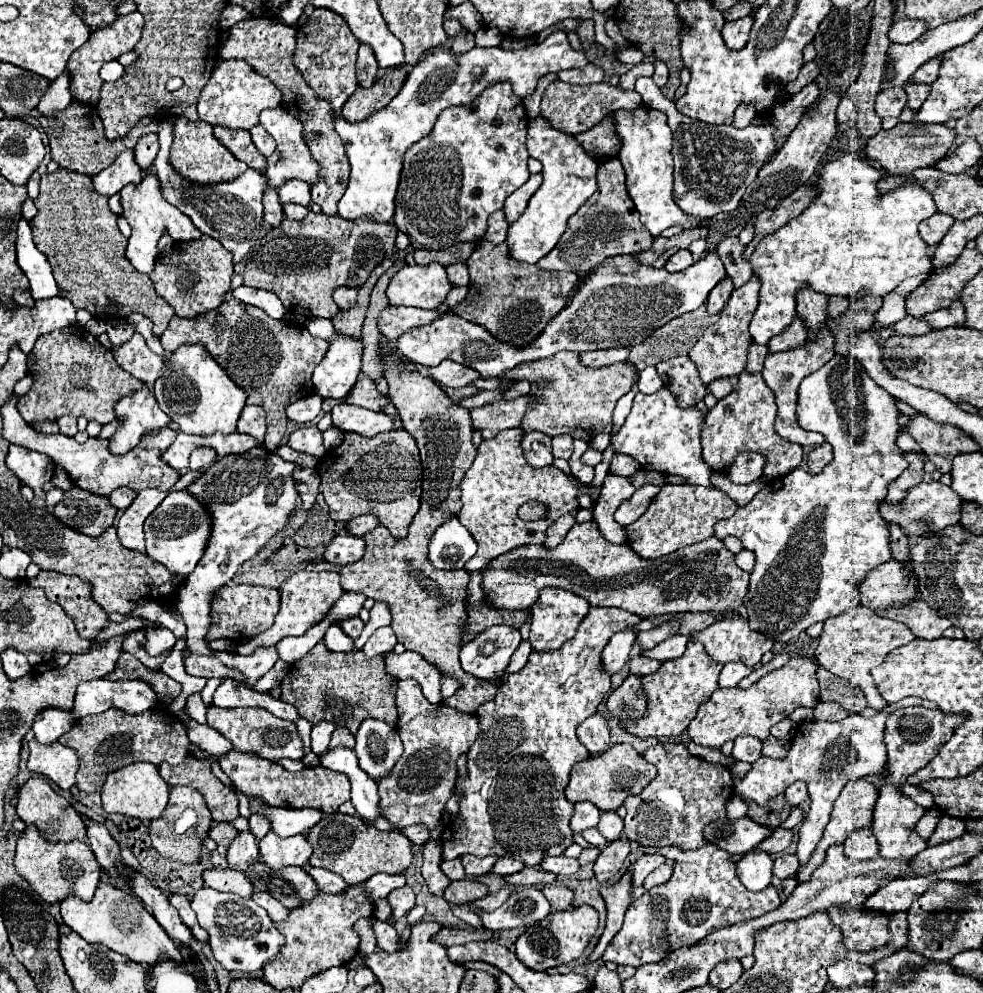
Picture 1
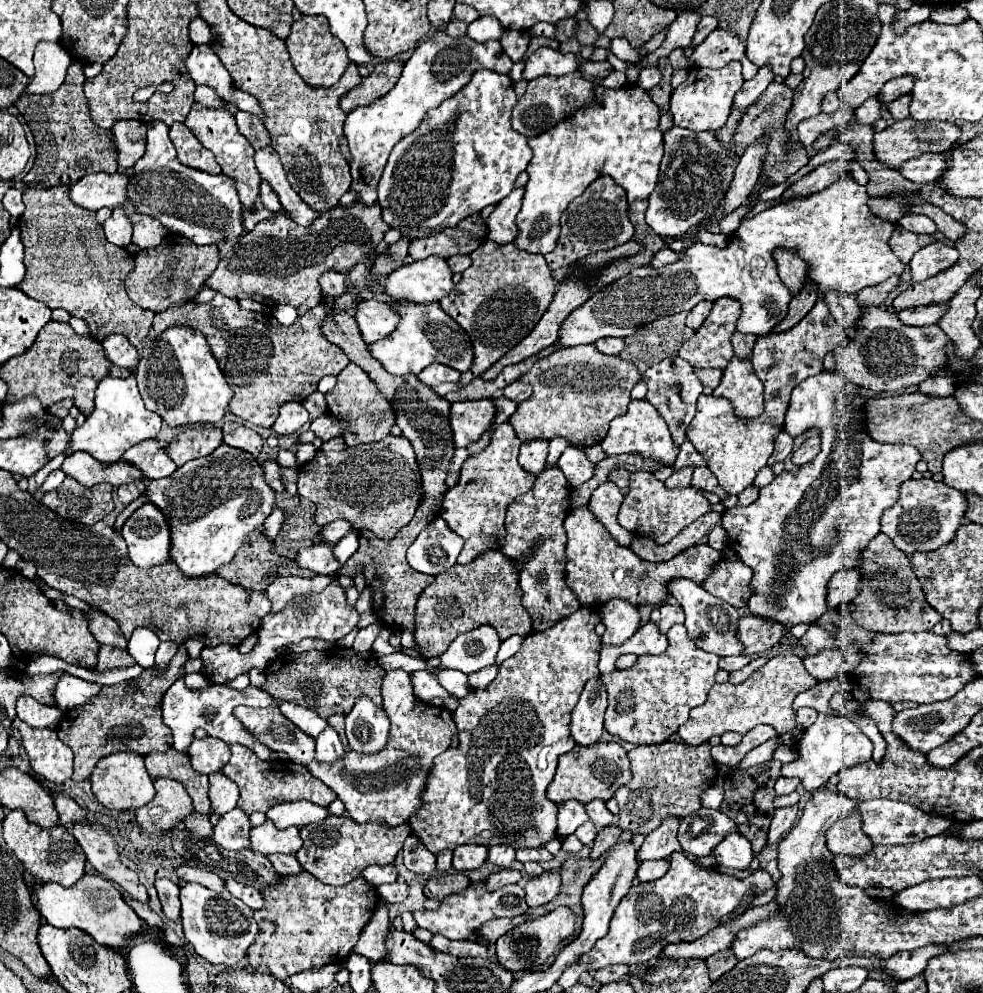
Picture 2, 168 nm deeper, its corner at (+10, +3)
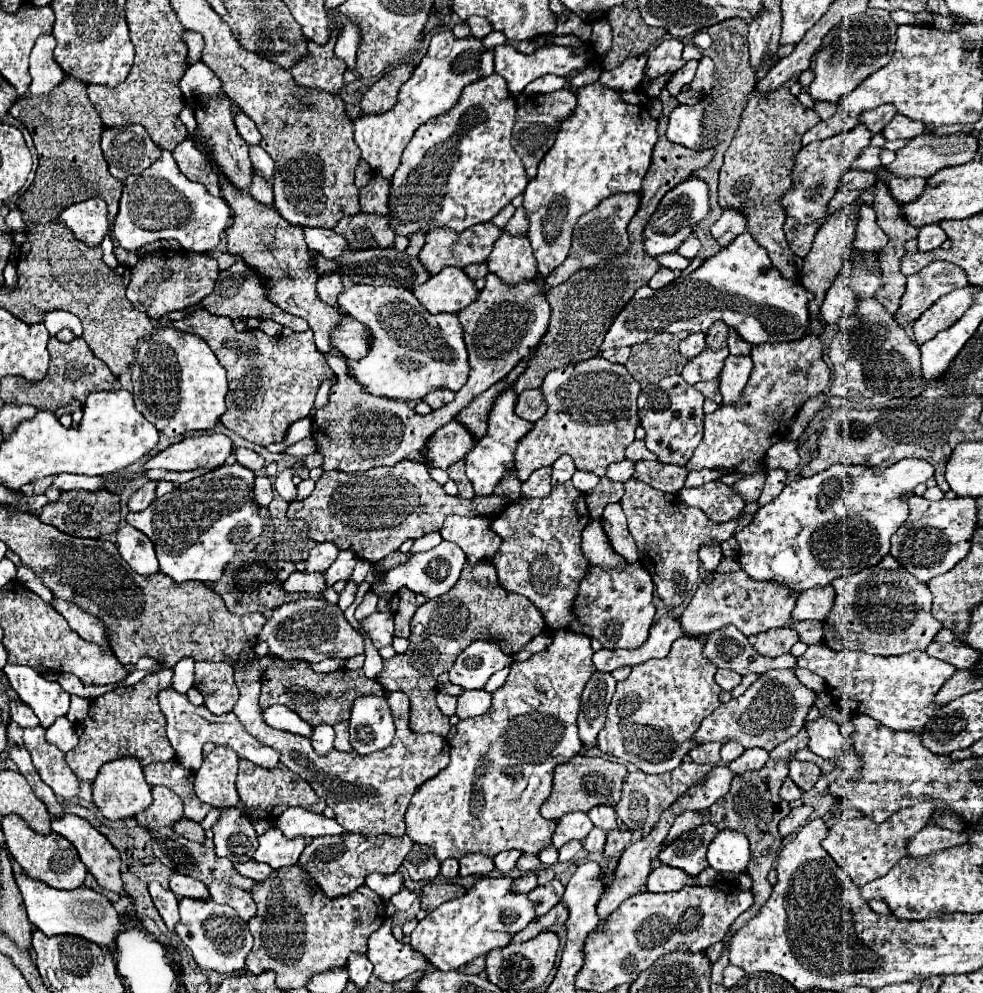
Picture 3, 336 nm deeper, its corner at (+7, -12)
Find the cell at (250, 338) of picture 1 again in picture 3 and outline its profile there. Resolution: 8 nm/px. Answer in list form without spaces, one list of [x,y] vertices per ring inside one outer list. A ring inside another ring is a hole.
[[[202,306],[190,312],[184,320],[170,322],[170,326],[206,340],[218,362],[228,372],[228,410],[220,418],[220,422],[228,430],[260,446],[280,442],[292,422],[310,414],[320,384],[324,380],[336,378],[326,362],[326,356],[318,352],[314,334],[310,330],[292,334],[290,338],[268,336],[262,330],[238,332],[232,320],[228,320],[226,316],[214,316]]]

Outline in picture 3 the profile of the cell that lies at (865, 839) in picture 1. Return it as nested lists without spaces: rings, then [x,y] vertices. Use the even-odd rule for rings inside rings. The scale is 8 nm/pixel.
[[[926,802],[916,804],[912,808],[904,808],[882,824],[876,824],[870,818],[838,818],[838,822],[830,828],[830,834],[822,840],[822,848],[836,860],[840,868],[850,874],[856,886],[866,884],[884,876],[900,858],[906,856],[906,840],[930,822],[932,812],[934,806]]]

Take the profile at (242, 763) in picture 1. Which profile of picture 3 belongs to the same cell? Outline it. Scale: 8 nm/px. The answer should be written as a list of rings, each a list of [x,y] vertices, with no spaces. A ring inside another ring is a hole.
[[[240,760],[240,770],[238,770],[238,780],[236,780],[236,790],[240,796],[240,802],[244,804],[250,822],[256,822],[258,818],[276,822],[276,818],[288,810],[290,806],[302,806],[304,810],[322,814],[326,808],[326,802],[320,800],[314,790],[310,788],[310,784],[302,778],[298,778],[298,774],[290,772],[286,766],[278,766],[274,770],[264,770],[260,766],[250,764],[248,760]]]

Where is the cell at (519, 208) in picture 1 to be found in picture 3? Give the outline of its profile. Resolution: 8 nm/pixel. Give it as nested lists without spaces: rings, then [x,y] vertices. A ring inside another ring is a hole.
[[[502,230],[500,240],[494,242],[492,254],[488,258],[488,268],[508,284],[538,276],[536,258],[532,254],[528,238],[510,236],[506,230]]]

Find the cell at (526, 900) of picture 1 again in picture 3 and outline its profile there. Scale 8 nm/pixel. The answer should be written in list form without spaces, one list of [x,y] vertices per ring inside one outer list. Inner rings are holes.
[[[484,876],[462,898],[450,900],[428,912],[424,920],[412,932],[410,946],[422,952],[438,970],[458,970],[466,962],[488,954],[494,948],[502,948],[510,938],[524,930],[534,920],[534,908],[526,894],[510,890],[512,880],[508,876]]]

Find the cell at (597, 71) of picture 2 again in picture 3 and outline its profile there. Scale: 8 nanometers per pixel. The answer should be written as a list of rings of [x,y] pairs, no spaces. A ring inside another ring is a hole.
[[[638,54],[634,58],[628,58],[618,68],[602,72],[598,82],[616,92],[636,92],[644,78],[644,68],[646,68],[646,54]]]

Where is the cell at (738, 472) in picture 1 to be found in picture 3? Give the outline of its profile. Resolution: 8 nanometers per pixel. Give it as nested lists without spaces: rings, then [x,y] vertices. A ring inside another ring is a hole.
[[[814,334],[804,336],[802,340],[796,340],[796,342],[754,346],[752,354],[750,354],[754,360],[754,368],[752,368],[752,376],[750,376],[746,388],[744,388],[742,400],[738,404],[730,404],[730,406],[722,404],[716,412],[704,416],[704,438],[698,444],[698,448],[694,450],[692,458],[688,460],[686,468],[688,470],[704,470],[704,468],[714,470],[714,468],[718,468],[728,474],[742,472],[742,478],[738,482],[734,482],[730,488],[738,496],[742,496],[744,502],[756,502],[760,498],[760,492],[762,492],[762,486],[764,486],[764,480],[768,474],[768,470],[764,466],[764,458],[766,458],[768,448],[788,436],[790,422],[796,416],[796,412],[802,408],[802,404],[810,396],[824,392],[830,384],[830,368],[822,360],[822,352],[824,352],[822,340],[820,340],[820,336],[814,336]]]

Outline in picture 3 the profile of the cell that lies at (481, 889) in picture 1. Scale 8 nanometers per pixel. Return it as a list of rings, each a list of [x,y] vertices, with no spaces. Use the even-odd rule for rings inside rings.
[[[430,882],[422,888],[422,910],[426,910],[426,912],[436,910],[440,904],[444,904],[448,900],[454,900],[454,898],[460,898],[464,894],[466,894],[466,890],[458,884]]]

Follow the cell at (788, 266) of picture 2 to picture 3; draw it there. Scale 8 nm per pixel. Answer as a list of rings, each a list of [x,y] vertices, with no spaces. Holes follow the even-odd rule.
[[[790,84],[780,86],[766,98],[760,98],[760,92],[754,90],[748,98],[738,132],[726,150],[724,164],[720,168],[718,204],[722,208],[738,208],[748,218],[748,232],[768,250],[772,264],[788,280],[798,280],[802,276],[802,258],[790,250],[782,232],[786,210],[780,202],[794,184],[792,168],[794,156],[802,148],[800,138],[818,122],[820,116],[814,110],[804,108],[798,98],[790,94]]]

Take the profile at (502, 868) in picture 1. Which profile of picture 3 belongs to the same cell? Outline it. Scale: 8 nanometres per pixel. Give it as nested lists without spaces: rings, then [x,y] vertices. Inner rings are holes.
[[[508,850],[508,852],[498,854],[498,856],[494,858],[496,870],[498,870],[500,874],[508,874],[510,870],[514,870],[514,866],[516,866],[516,862],[518,862],[520,856],[522,856],[520,850]]]

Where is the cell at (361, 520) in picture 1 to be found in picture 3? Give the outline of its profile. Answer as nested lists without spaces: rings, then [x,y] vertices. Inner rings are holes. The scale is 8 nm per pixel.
[[[322,542],[316,544],[314,550],[310,550],[308,556],[308,564],[306,564],[306,572],[326,572],[330,568],[330,564],[336,560],[338,556],[338,546],[330,544],[330,542]]]

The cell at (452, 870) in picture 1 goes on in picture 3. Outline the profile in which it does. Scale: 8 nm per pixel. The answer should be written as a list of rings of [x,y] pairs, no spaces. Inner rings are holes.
[[[454,858],[444,860],[440,874],[442,874],[444,878],[448,878],[448,880],[454,880],[454,878],[458,876],[458,860],[454,860]]]

